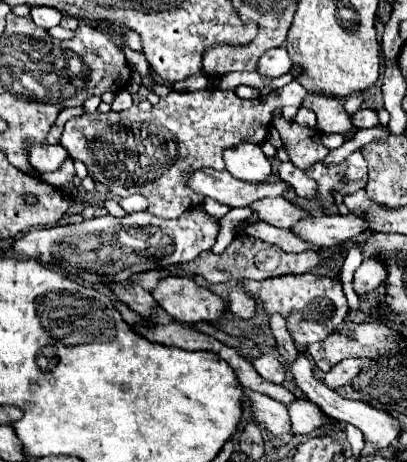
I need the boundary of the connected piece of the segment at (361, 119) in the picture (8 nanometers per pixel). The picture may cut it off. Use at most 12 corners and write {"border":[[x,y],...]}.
{"border":[[358,110],[352,116],[360,128],[380,124],[374,110]]}

